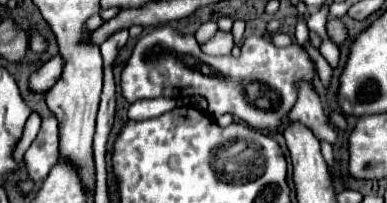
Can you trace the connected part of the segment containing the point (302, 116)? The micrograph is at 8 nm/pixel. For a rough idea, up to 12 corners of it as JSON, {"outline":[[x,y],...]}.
{"outline":[[299,84],[299,100],[289,118],[319,140],[337,142],[317,92]]}

